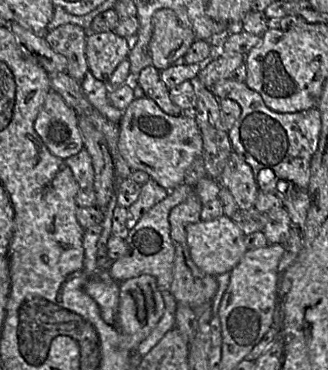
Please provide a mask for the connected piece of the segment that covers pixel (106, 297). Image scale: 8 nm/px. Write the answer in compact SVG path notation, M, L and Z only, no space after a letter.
M98 271L85 283L86 293L97 303L102 319L110 326L117 324L119 284L108 271Z

